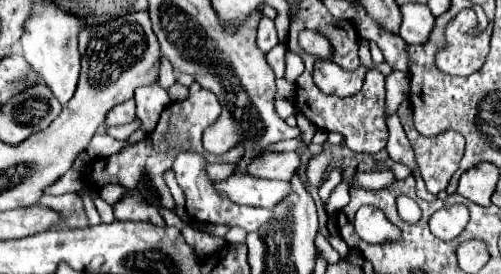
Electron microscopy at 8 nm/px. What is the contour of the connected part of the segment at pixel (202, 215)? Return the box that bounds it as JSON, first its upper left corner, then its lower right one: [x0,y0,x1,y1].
[172,152,272,232]

